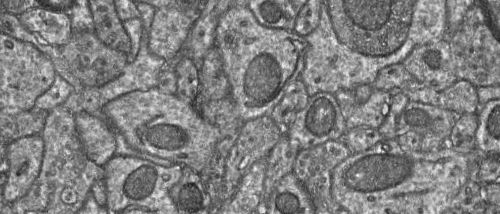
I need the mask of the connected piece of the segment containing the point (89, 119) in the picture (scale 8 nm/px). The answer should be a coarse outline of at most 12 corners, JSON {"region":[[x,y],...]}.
{"region":[[86,112],[74,119],[88,158],[104,167],[115,155],[114,134]]}

